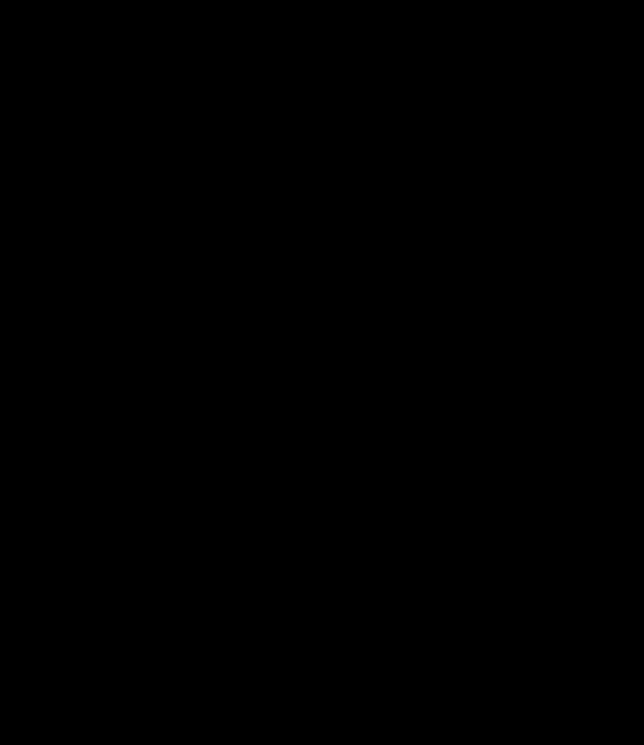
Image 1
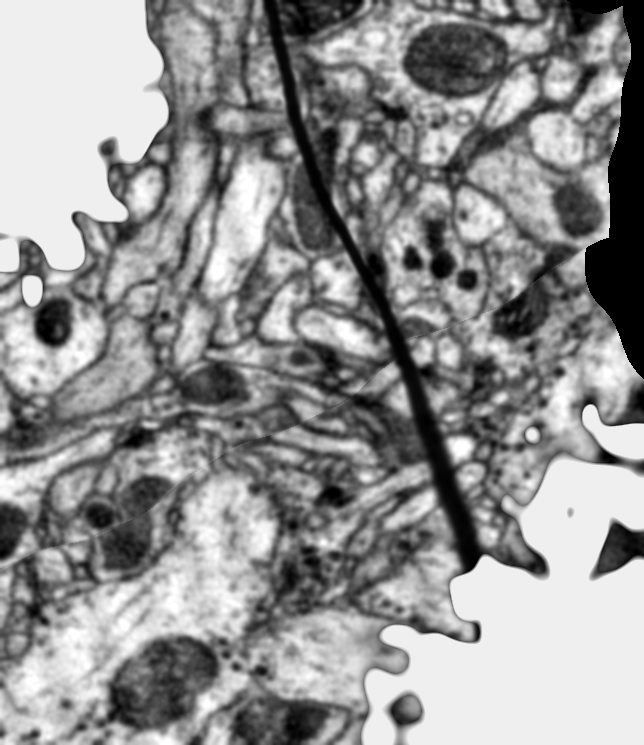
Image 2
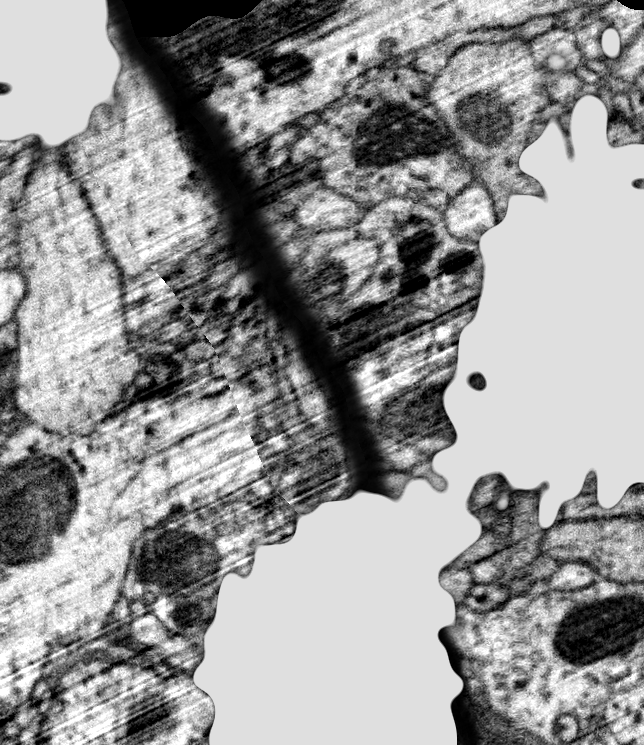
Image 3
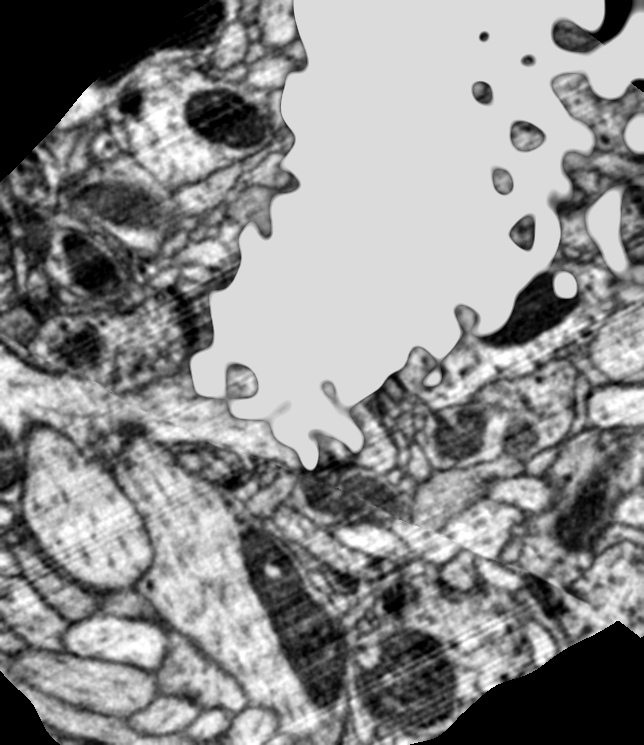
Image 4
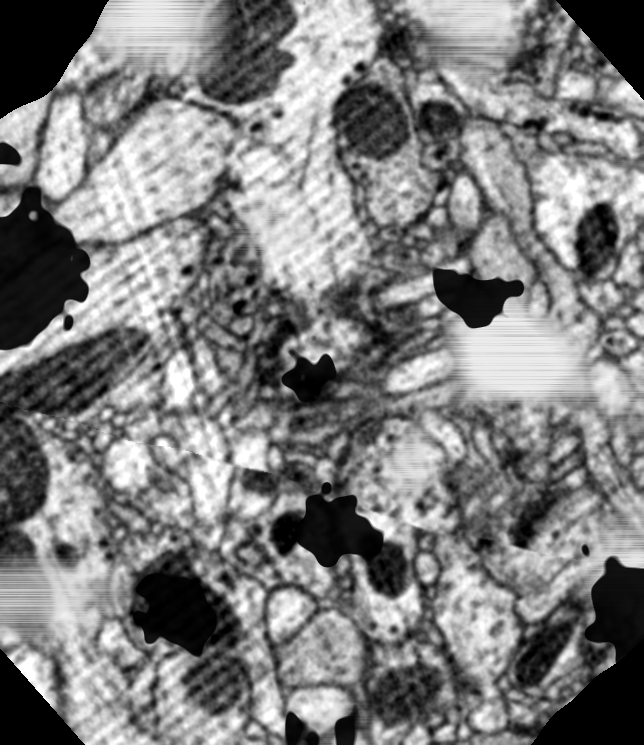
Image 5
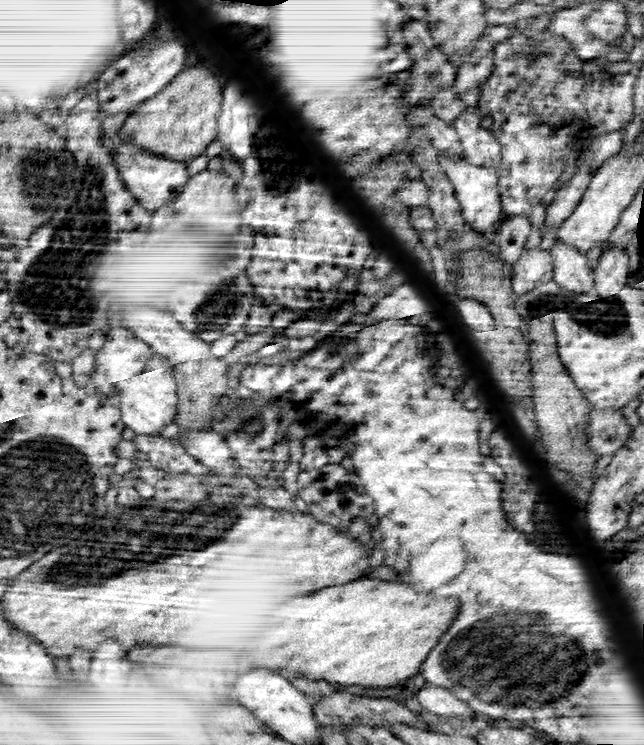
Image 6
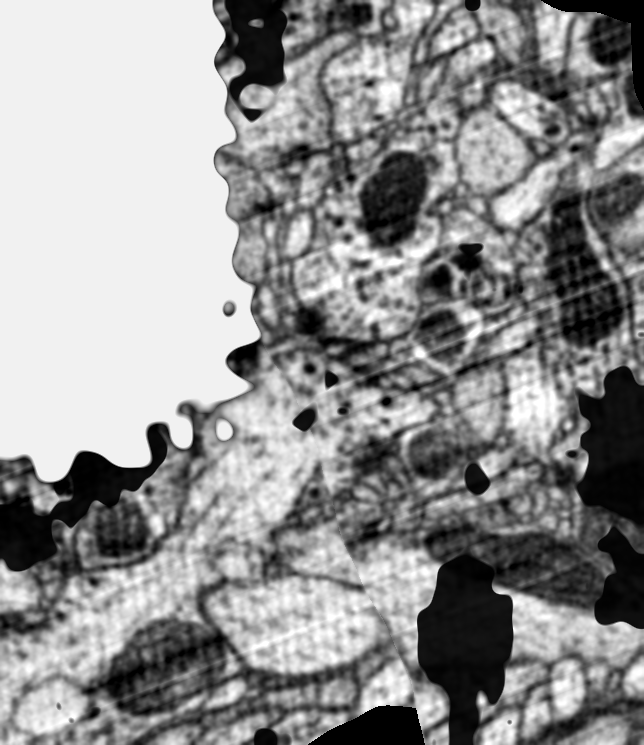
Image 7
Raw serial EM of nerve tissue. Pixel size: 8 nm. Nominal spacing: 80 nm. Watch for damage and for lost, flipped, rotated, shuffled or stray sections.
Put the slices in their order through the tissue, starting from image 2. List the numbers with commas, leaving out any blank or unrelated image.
2, 3, 5, 6, 7, 4

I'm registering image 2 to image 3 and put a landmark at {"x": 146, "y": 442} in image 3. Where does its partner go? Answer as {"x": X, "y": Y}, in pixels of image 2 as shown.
{"x": 240, "y": 574}

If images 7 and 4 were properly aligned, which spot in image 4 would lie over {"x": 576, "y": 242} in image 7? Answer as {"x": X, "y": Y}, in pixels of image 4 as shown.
{"x": 614, "y": 474}

